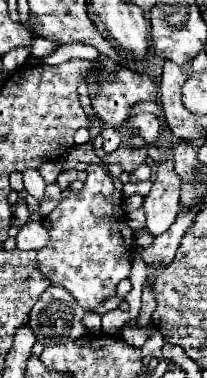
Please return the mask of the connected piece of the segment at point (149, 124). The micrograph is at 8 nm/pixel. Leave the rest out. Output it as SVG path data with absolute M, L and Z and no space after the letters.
M153 114L133 116L133 120L129 120L129 124L125 124L125 128L141 134L145 138L147 146L157 146L159 136L161 136L161 132L159 132L159 120Z

